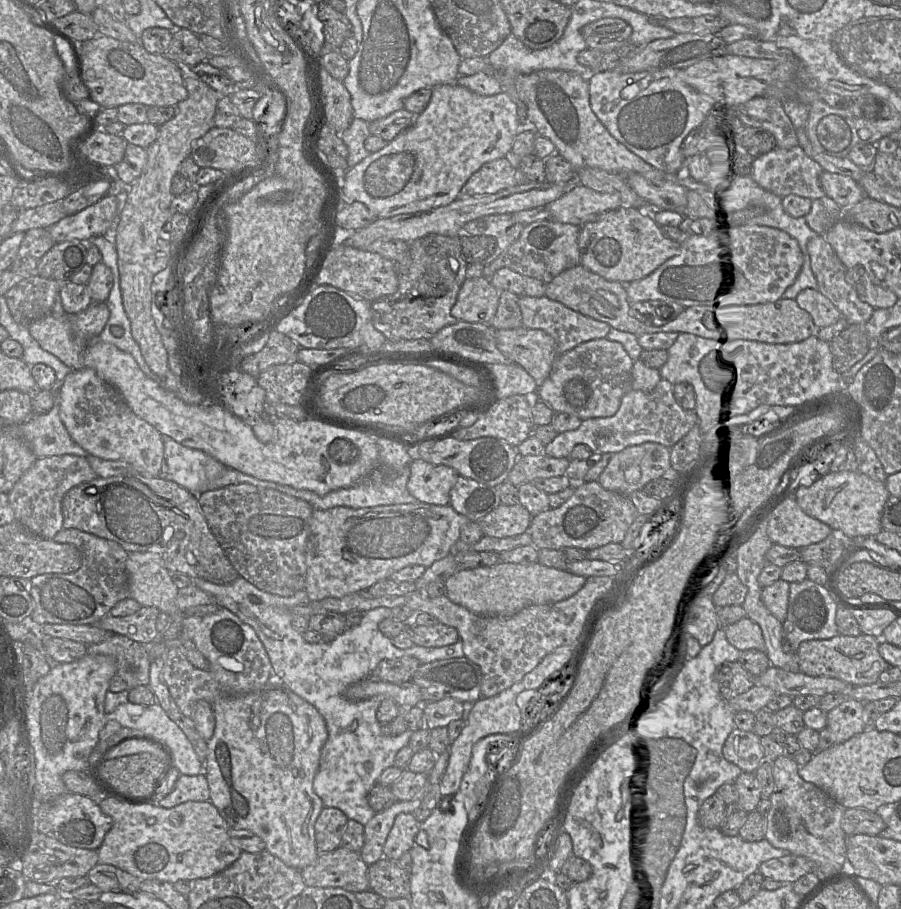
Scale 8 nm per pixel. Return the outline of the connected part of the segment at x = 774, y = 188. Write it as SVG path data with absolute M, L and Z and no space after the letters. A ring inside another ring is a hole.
M799 145L790 149L775 147L767 154L755 159L749 181L781 199L792 194L813 201L826 196L820 184L820 176L823 172L821 165L810 158Z

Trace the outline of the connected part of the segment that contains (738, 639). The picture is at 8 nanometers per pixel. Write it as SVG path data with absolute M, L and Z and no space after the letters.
M745 617L725 629L728 642L740 651L756 649L766 653L766 646L760 626Z

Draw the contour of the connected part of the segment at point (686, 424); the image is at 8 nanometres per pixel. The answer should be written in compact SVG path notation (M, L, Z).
M661 378L651 392L630 390L621 399L618 411L610 417L582 420L581 425L571 431L558 434L544 446L543 453L550 457L570 458L574 447L587 445L593 453L617 453L626 447L646 442L660 443L671 448L698 422L695 410L686 410L675 399L673 385Z

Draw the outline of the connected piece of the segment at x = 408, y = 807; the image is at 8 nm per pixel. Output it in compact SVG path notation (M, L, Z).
M429 782L411 800L396 801L388 809L377 812L364 825L364 845L359 852L367 865L372 865L382 857L383 847L395 817L400 813L413 813L430 790Z

